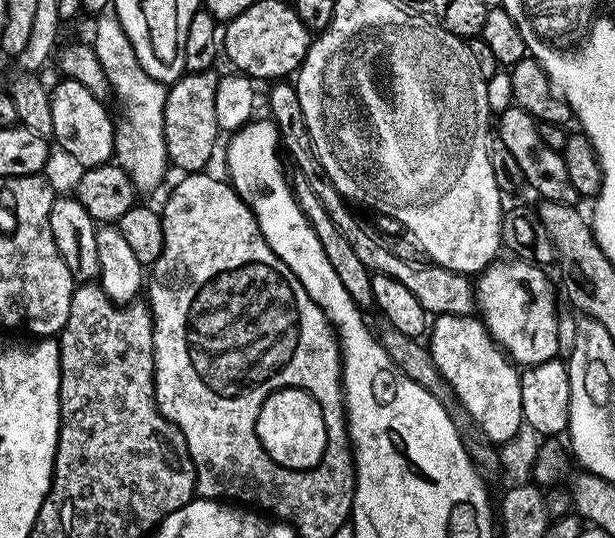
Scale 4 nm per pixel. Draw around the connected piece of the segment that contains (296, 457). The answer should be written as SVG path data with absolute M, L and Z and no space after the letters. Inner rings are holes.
M302 387L292 390L282 401L282 417L269 417L268 407L259 406L255 416L255 434L260 438L268 455L274 462L289 470L303 471L306 466L320 463L330 441L330 425L327 424L326 410L308 391Z

